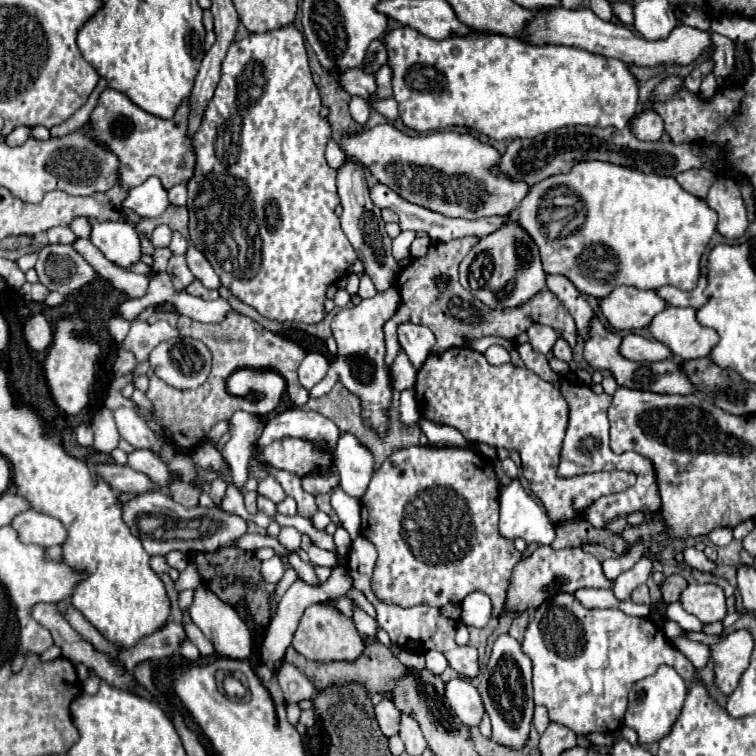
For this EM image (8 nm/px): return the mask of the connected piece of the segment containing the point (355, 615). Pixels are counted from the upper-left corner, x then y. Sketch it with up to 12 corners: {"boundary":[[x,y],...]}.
{"boundary":[[354,600],[352,620],[360,636],[376,636],[376,622]]}

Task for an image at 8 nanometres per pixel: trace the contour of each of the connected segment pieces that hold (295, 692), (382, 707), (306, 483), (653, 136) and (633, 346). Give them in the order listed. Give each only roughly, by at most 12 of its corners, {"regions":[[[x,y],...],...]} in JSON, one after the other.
{"regions":[[[280,666],[278,682],[286,702],[308,700],[316,692],[298,668]],[[392,700],[376,704],[378,720],[384,736],[400,732],[402,712]],[[336,466],[328,474],[306,476],[302,488],[308,494],[332,492],[338,486]],[[652,110],[632,118],[632,132],[646,142],[664,134],[664,120]],[[638,334],[622,340],[620,354],[628,360],[668,360],[672,350]]]}

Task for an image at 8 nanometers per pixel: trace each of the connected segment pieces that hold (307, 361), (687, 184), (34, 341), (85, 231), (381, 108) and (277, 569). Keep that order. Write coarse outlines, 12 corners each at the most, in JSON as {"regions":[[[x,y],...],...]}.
{"regions":[[[318,352],[302,360],[300,384],[310,390],[326,376],[326,356]],[[686,170],[676,176],[684,190],[704,198],[714,172]],[[42,314],[24,322],[24,338],[36,352],[52,342],[52,328]],[[84,216],[72,220],[70,230],[76,236],[88,238],[90,224]],[[394,98],[376,102],[376,110],[388,120],[398,118]],[[282,558],[262,562],[262,578],[278,582],[290,564]]]}

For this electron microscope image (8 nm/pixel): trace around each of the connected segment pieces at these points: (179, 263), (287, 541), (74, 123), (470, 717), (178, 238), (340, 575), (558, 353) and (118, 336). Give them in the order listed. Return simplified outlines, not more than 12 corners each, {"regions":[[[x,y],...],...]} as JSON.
{"regions":[[[172,256],[166,272],[176,290],[186,288],[194,274],[182,256]],[[292,526],[282,528],[278,540],[310,564],[300,548],[302,534]],[[104,78],[96,84],[88,102],[66,122],[50,130],[52,136],[64,136],[78,130],[90,120],[100,100],[100,92],[108,88]],[[468,678],[446,682],[446,698],[466,726],[482,718],[480,694]],[[174,232],[168,248],[172,254],[188,250],[188,240],[180,232]],[[344,566],[332,568],[328,600],[346,598],[352,576]],[[564,338],[556,340],[552,352],[556,358],[570,362],[572,348]],[[112,318],[106,324],[114,340],[126,338],[130,324],[124,318]]]}

